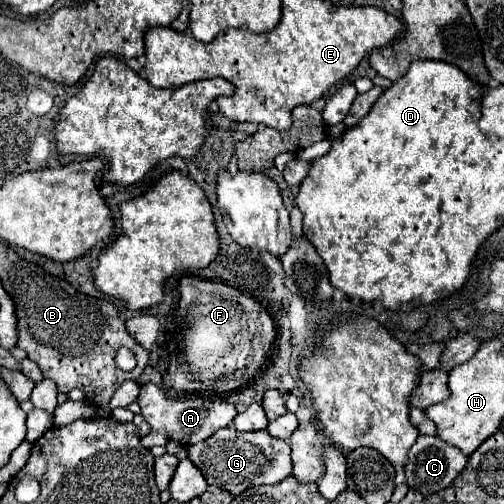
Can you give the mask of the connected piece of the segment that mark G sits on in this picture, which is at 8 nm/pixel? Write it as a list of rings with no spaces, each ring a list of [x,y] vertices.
[[[234,426],[222,428],[208,440],[188,448],[188,458],[198,466],[208,484],[216,484],[232,496],[262,484],[278,484],[292,474],[288,442],[270,436],[266,430],[238,432]]]

